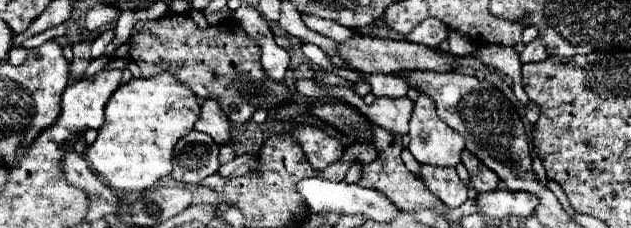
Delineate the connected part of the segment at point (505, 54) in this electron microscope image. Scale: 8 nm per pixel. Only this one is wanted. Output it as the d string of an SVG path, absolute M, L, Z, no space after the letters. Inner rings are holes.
M483 44L479 46L479 56L481 62L487 66L493 66L505 74L509 74L513 81L513 91L518 101L526 106L529 102L522 85L521 60L519 52L515 52L509 46L497 46L497 44Z

